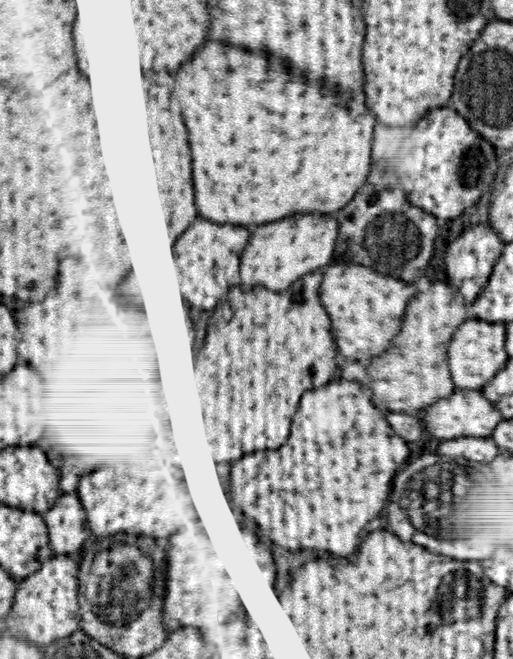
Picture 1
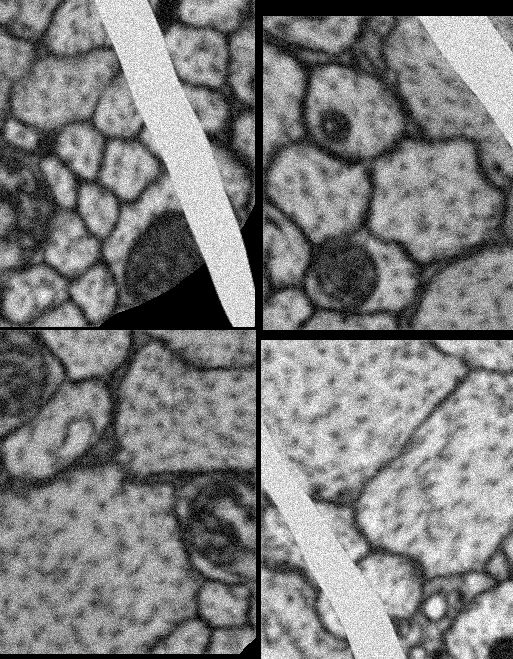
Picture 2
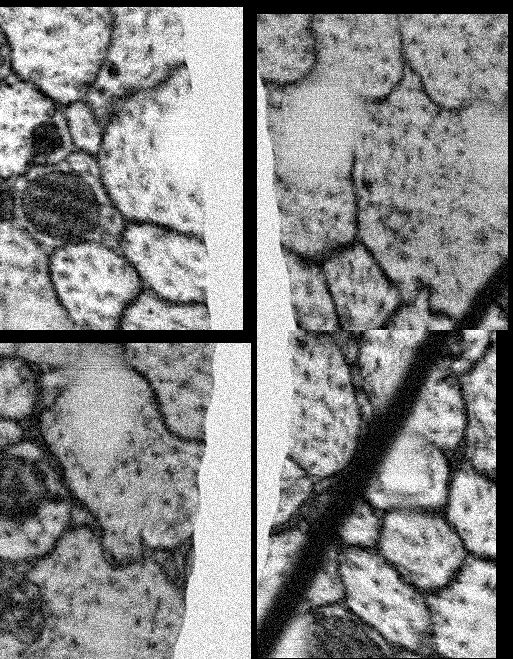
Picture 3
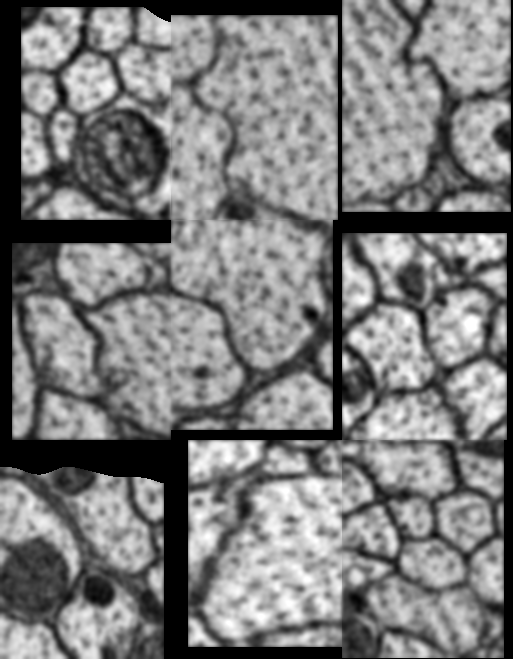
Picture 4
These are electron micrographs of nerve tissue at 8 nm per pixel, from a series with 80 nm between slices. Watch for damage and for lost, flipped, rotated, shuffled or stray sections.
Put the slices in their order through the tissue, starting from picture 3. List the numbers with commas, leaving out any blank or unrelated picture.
3, 4, 1, 2

